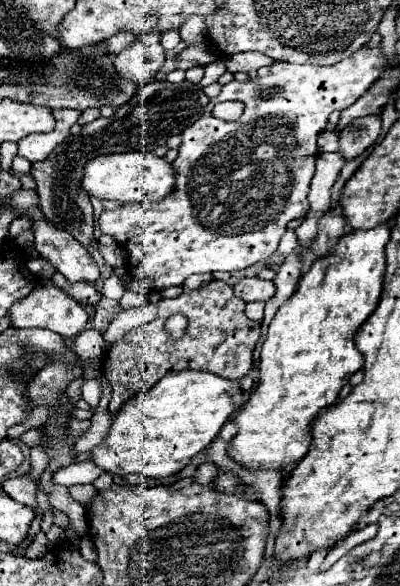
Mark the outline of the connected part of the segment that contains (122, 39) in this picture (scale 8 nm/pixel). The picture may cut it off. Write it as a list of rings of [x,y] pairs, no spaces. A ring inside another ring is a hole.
[[[118,33],[118,35],[114,35],[114,37],[108,39],[108,53],[118,55],[128,45],[132,45],[132,41],[136,41],[136,37],[132,33]]]

